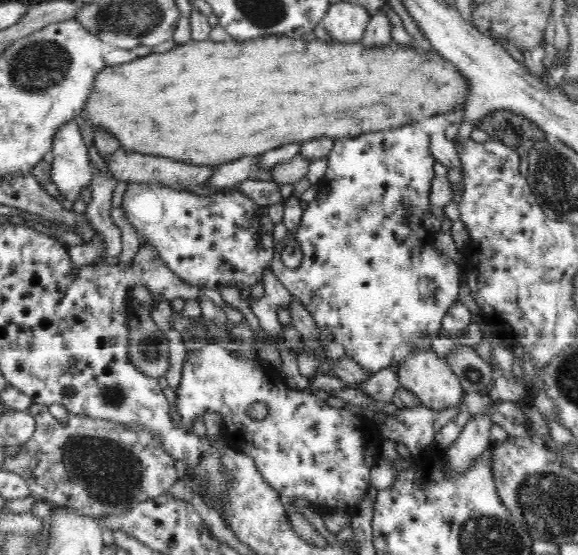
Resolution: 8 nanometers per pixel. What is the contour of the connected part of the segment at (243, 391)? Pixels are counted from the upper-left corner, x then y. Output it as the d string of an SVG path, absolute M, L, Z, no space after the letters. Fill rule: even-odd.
M212 338L199 352L187 350L181 380L175 393L181 428L190 432L190 426L197 417L203 417L207 412L219 413L227 428L226 437L231 449L250 456L271 488L290 498L308 498L322 514L357 508L370 487L371 468L381 462L383 438L375 420L363 414L353 414L345 408L327 406L307 389L290 389L282 379L275 381L267 376L264 365L254 364L247 357L224 349ZM255 402L265 402L269 409L266 418L259 422L247 414L247 408Z

